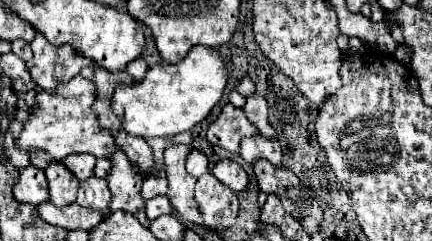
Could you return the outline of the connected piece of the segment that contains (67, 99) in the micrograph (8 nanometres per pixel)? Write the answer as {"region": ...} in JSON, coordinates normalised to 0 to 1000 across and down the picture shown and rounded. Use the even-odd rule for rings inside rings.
{"region":[[[176,311],[157,344],[157,369],[144,361],[130,386],[111,378],[83,386],[83,436],[65,452],[69,485],[60,494],[56,535],[37,577],[37,610],[60,635],[74,618],[97,618],[125,668],[144,668],[167,635],[213,635],[222,651],[259,643],[269,627],[269,593],[264,568],[227,519],[227,494],[208,452],[218,402],[222,402],[218,344],[194,328],[190,311]]]}

